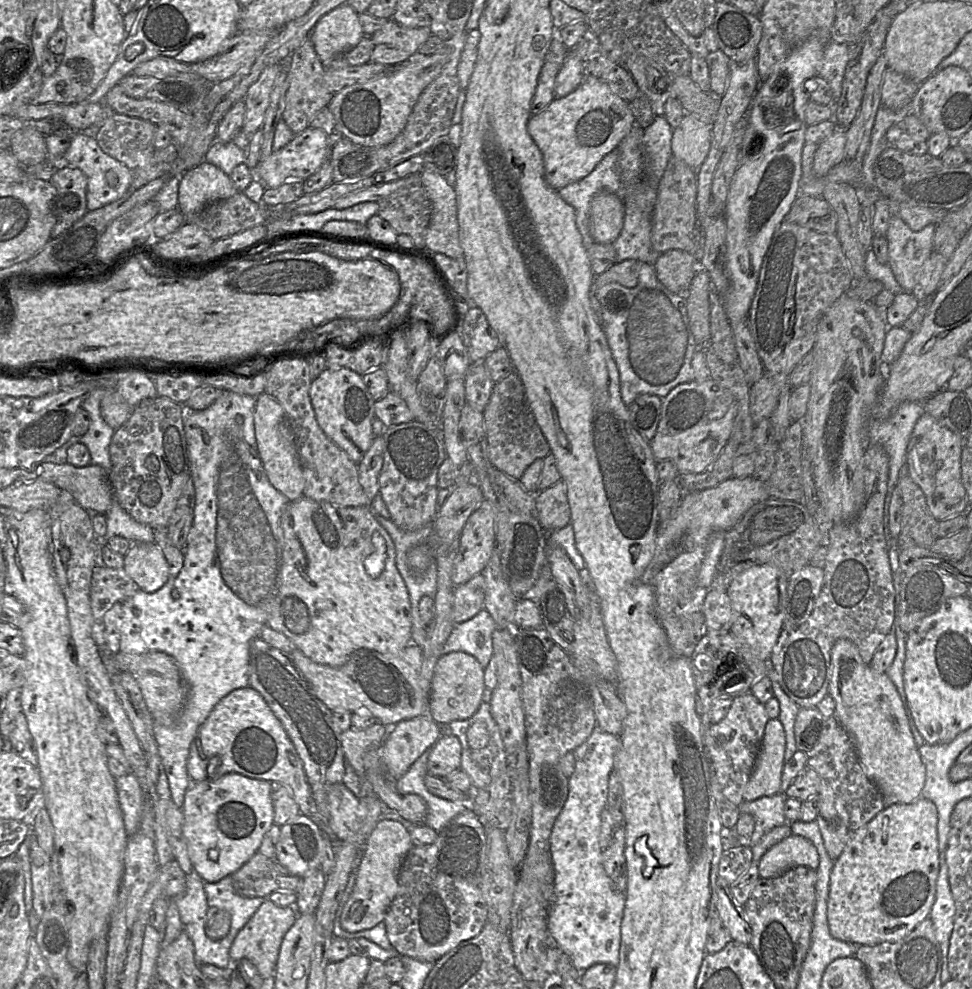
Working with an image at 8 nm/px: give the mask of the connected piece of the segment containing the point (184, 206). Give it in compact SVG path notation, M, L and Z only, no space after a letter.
M203 161L180 178L178 208L192 218L207 205L232 197L238 192L230 177L215 165Z

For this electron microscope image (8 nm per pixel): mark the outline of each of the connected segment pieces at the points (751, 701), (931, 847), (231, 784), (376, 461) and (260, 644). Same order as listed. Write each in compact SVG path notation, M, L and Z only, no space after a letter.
M749 691L733 698L726 716L718 723L711 724L704 735L706 755L713 774L721 785L724 796L737 806L744 801L743 792L754 769L769 719L765 705Z
M919 797L910 804L893 804L860 827L834 861L829 880L827 922L831 936L857 946L897 942L929 917L939 874L938 813L930 800Z
M237 773L193 782L186 791L182 813L182 831L193 869L204 882L217 882L226 876L231 876L258 852L265 834L274 824L271 782L252 779Z
M375 436L370 448L357 463L358 480L370 501L379 493L379 474L383 465L384 441Z
M261 637L252 639L249 646L248 676L249 686L262 696L282 723L299 755L311 790L343 782L345 758L340 741L341 733L332 722L332 711L315 696L289 655L267 644Z

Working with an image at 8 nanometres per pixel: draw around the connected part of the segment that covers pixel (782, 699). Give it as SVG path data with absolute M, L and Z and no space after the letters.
M772 667L769 668L767 675L772 681L773 695L779 701L780 712L777 718L781 721L785 732L784 763L786 763L798 750L795 743L794 723L800 707L784 692Z

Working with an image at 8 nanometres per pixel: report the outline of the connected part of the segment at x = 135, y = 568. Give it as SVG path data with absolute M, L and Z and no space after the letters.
M132 542L124 556L123 568L148 593L160 589L170 577L165 555L155 542Z

